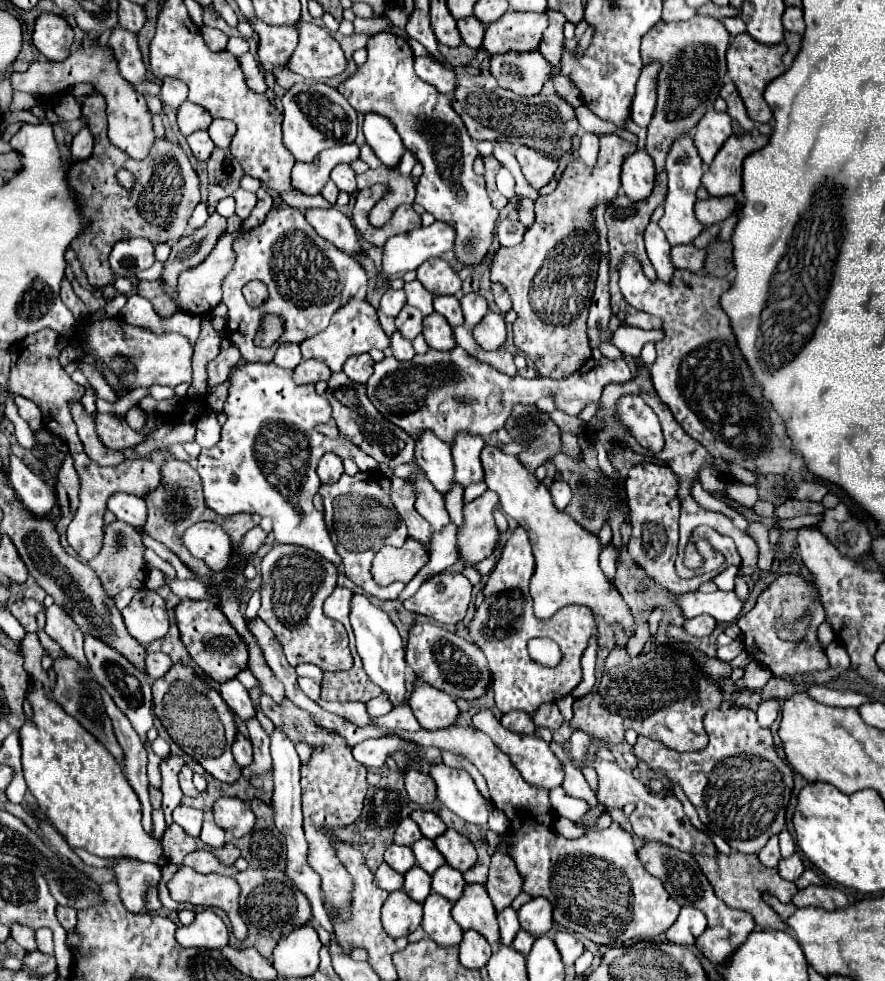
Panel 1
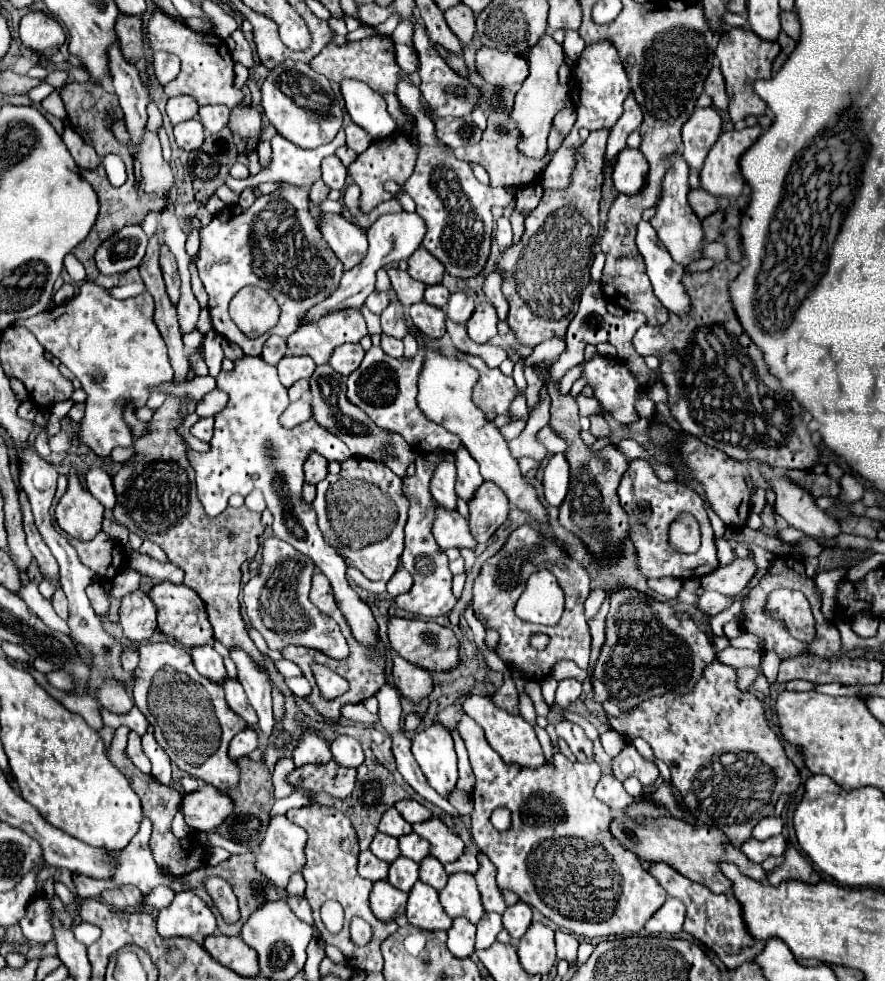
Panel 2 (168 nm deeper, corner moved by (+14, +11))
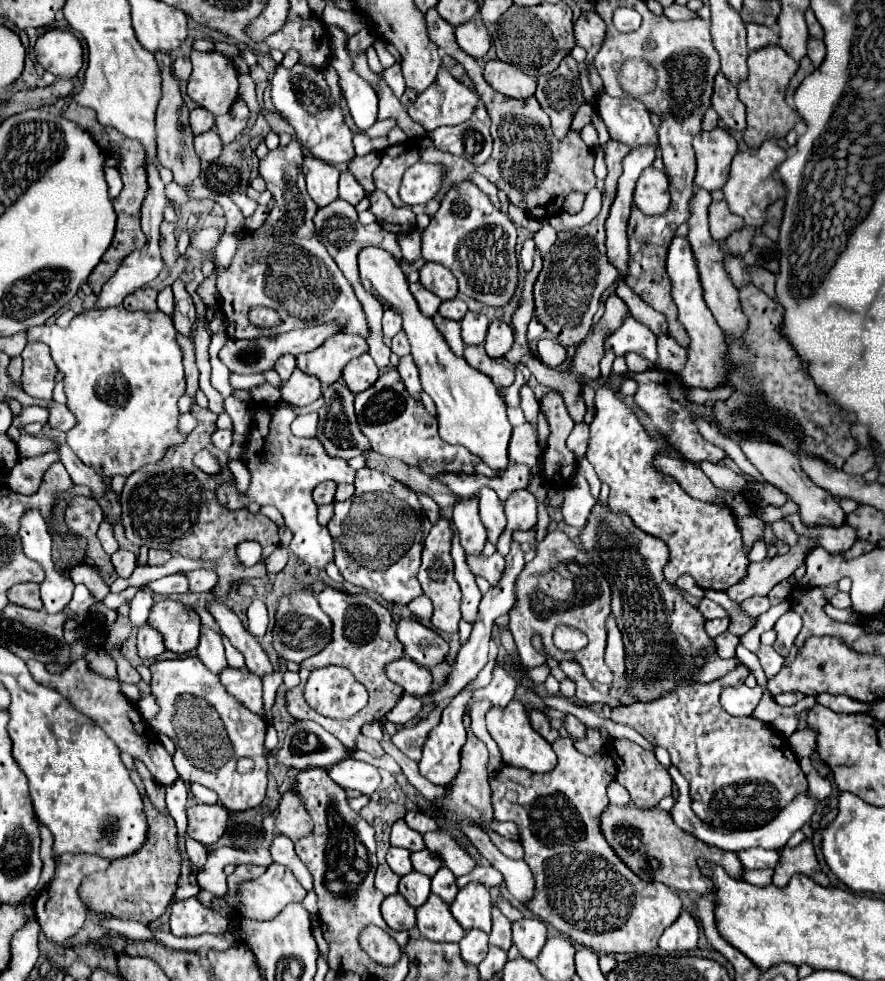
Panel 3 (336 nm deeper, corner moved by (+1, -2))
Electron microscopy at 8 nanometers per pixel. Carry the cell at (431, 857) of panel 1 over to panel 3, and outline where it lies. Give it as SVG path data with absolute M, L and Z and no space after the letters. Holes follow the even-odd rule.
M427 848L419 850L419 852L413 852L411 854L411 862L413 862L415 870L419 870L421 874L427 874L427 876L435 876L435 872L443 866L439 856L431 854Z

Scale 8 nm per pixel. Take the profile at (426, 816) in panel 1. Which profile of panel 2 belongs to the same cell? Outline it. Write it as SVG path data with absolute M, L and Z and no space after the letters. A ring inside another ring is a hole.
M404 799L404 801L398 801L396 803L396 809L398 813L408 821L408 823L418 823L418 821L426 821L432 817L430 809L426 809L424 805L420 805L418 801L414 799Z

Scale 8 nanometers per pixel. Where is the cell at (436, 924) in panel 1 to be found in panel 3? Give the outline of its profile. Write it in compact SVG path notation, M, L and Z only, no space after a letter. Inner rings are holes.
M435 894L417 908L417 928L423 938L433 942L459 942L465 936L465 930L451 916L449 906Z

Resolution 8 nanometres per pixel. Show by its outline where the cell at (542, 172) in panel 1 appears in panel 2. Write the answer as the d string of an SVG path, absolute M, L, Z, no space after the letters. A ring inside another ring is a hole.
M546 33L530 49L528 61L530 61L530 75L516 93L512 115L514 121L518 123L518 131L522 131L522 139L518 139L518 149L522 151L522 155L532 159L542 159L546 155L546 139L550 133L552 119L560 109L564 109L564 101L568 99L568 89L558 85L558 75L556 75L558 67L564 63L562 45L556 43L550 33Z

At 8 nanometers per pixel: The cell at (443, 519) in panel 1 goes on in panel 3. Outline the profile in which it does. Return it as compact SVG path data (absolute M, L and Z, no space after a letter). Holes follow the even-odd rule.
M495 552L491 558L485 558L483 554L481 556L467 556L467 564L475 576L485 578L491 586L499 584L503 570L505 570L505 558L499 552Z

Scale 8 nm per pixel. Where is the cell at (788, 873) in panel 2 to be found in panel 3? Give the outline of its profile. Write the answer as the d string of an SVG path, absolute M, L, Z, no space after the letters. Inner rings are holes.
M803 840L795 848L785 846L783 850L779 850L779 864L775 866L775 872L773 872L773 884L783 888L783 884L787 884L789 878L797 872L807 874L821 886L829 886L829 878L827 878L827 874L823 874L821 866L817 862L811 840Z

